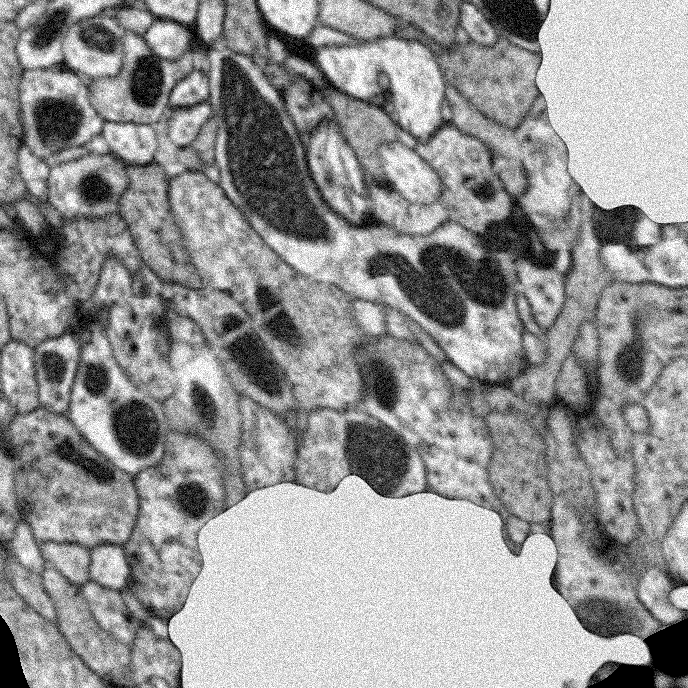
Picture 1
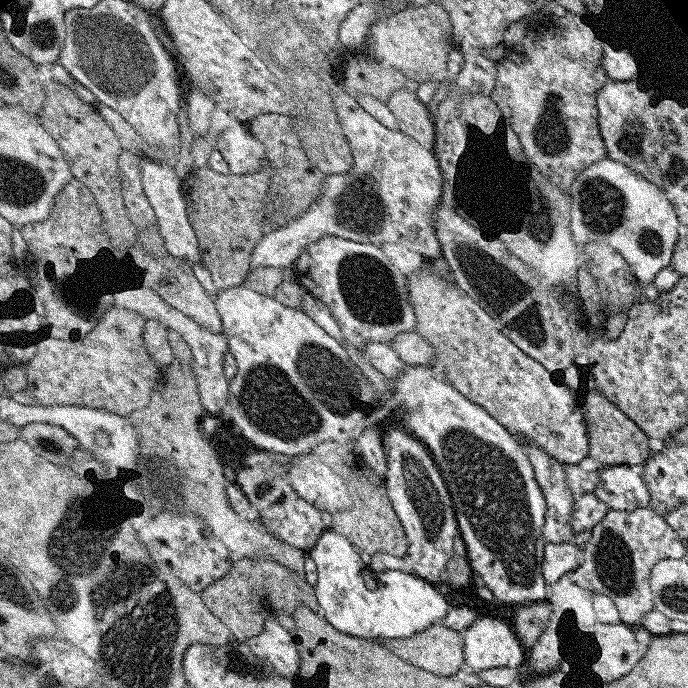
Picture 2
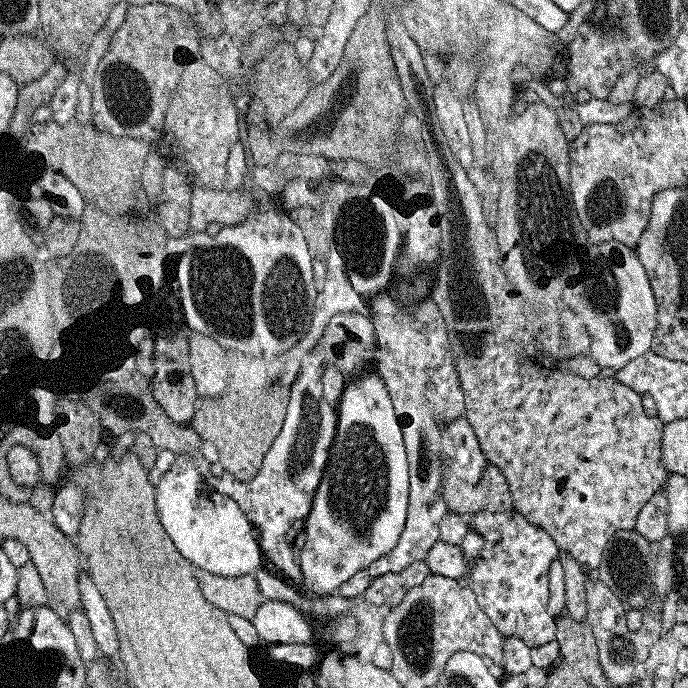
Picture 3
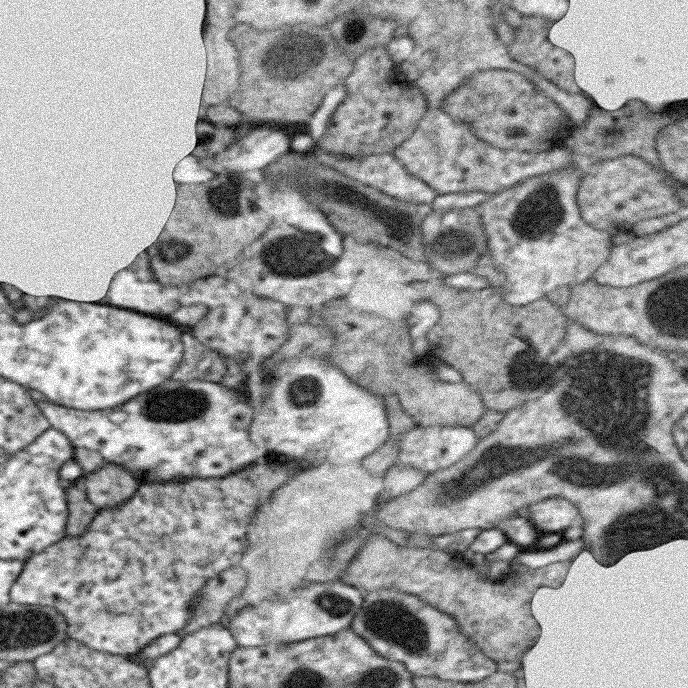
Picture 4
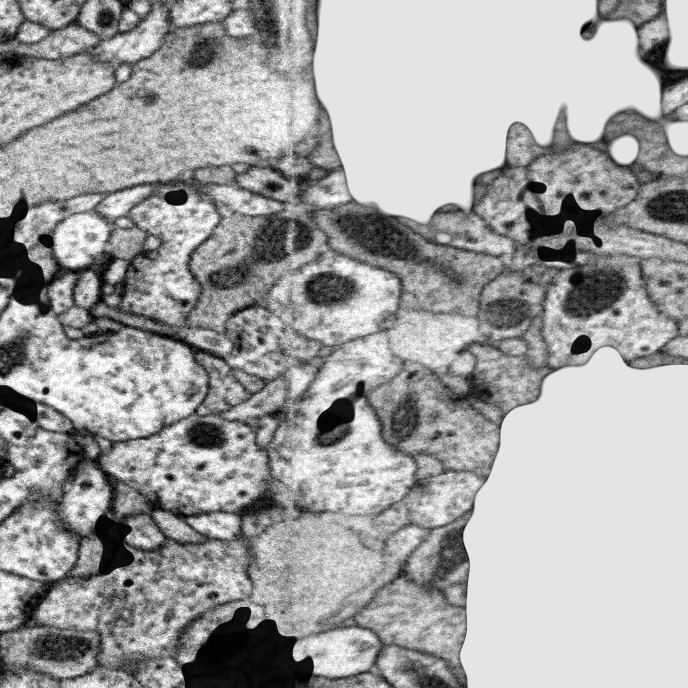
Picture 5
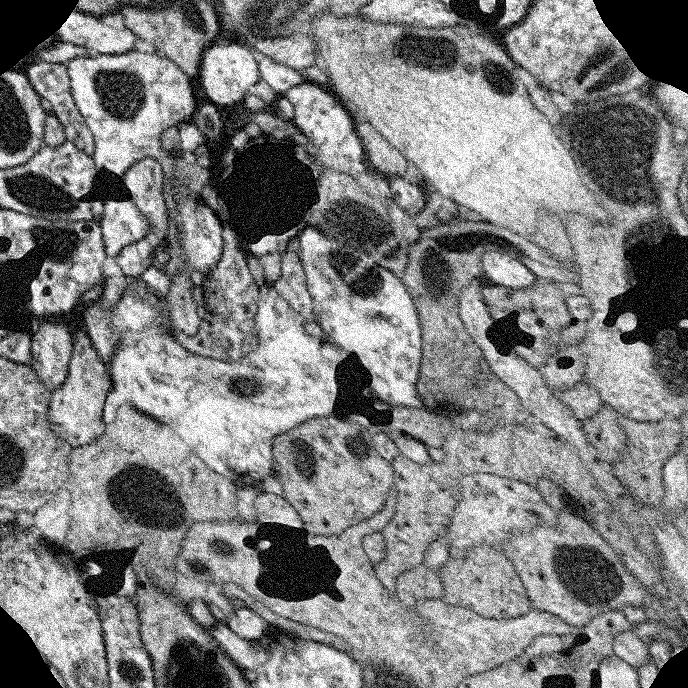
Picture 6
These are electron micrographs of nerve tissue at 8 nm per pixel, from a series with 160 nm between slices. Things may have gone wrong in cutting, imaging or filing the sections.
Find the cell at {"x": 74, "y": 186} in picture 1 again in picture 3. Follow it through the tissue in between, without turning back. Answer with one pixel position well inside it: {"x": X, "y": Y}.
{"x": 576, "y": 603}

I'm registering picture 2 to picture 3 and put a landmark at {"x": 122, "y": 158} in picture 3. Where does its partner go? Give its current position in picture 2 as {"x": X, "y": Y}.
{"x": 114, "y": 352}

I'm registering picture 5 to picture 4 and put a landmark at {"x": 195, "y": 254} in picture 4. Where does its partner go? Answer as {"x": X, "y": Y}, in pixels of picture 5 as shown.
{"x": 239, "y": 284}

